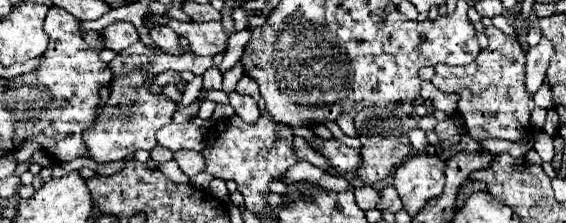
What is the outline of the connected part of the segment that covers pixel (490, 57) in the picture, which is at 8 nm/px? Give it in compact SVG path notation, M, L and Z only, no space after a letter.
M486 27L488 45L480 51L474 63L464 67L436 65L432 85L444 93L458 97L458 113L464 119L470 137L480 139L508 139L520 141L530 135L530 113L536 107L530 93L524 87L526 55L514 37L504 35L496 27Z

